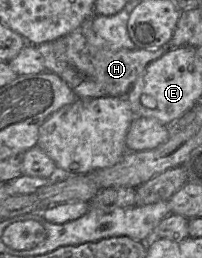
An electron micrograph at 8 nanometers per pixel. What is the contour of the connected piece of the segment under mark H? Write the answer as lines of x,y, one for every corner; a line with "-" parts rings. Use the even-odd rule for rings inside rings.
92,17
67,35
53,41
56,56
76,68
82,74
99,83
105,90
105,96
125,97
139,75
148,64
160,58
167,48
133,50
110,48
92,27

